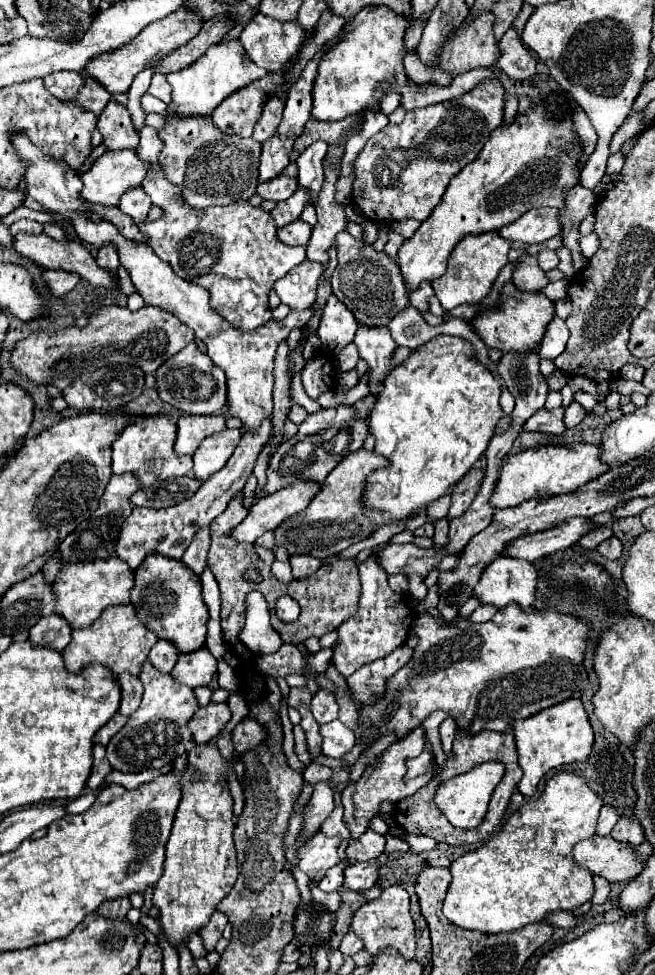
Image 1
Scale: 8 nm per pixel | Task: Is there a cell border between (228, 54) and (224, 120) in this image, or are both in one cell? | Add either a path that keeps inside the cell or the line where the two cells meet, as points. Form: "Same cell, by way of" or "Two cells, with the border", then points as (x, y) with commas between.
Two cells, with the border (211, 116), (213, 110), (233, 92), (248, 86), (251, 82), (267, 78), (270, 73)

